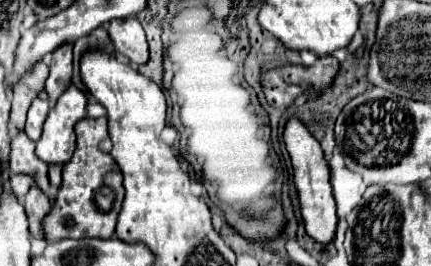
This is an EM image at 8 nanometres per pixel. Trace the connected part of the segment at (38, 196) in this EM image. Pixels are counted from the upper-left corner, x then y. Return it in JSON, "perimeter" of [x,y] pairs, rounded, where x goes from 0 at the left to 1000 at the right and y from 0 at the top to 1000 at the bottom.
{"perimeter":[[[77,695],[67,711],[67,726],[58,733],[58,793],[63,793],[63,823],[67,823],[67,868],[81,898],[100,898],[95,823],[114,801],[114,778],[118,778],[114,741]]]}

